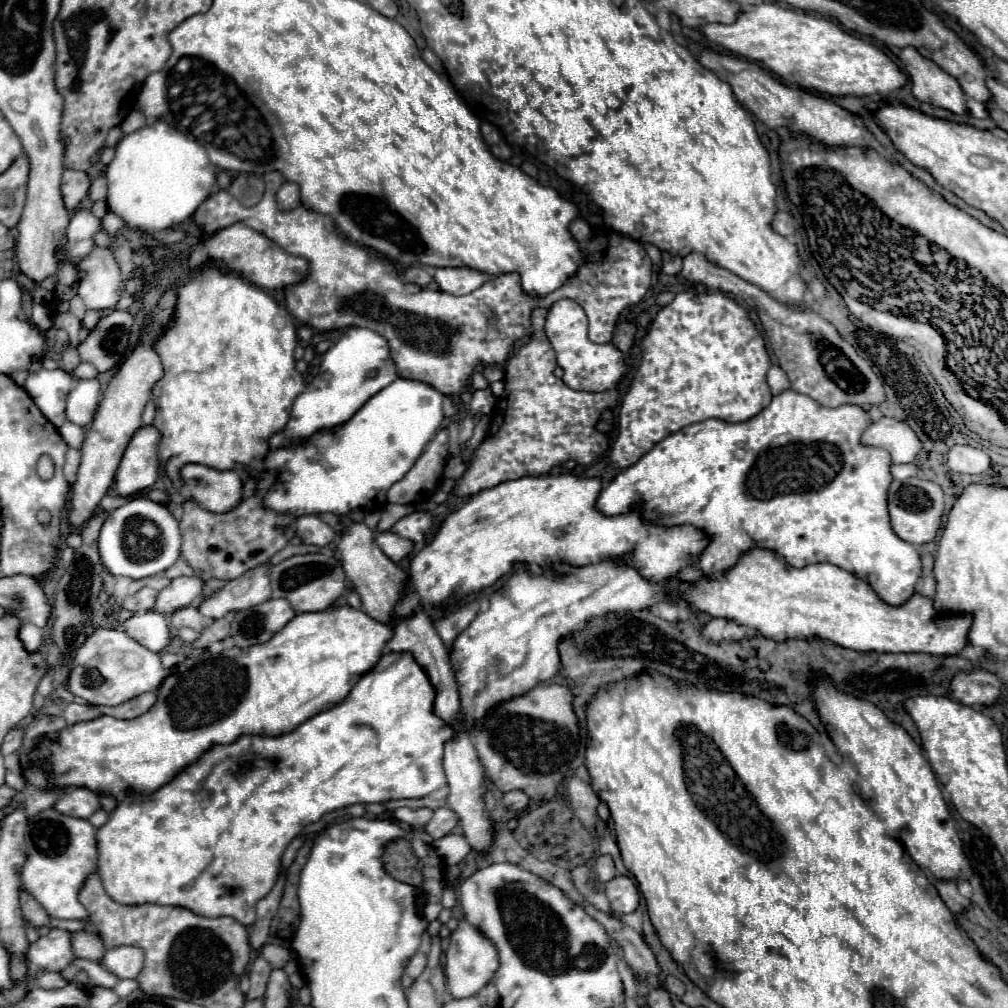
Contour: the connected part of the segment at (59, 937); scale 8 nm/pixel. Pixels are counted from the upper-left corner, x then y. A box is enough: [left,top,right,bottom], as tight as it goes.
[27,928,75,980]

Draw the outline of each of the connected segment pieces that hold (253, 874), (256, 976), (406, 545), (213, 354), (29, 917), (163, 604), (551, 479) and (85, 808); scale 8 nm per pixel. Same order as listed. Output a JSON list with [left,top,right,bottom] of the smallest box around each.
[[97,652,457,926],[247,956,271,1000],[377,532,413,562],[153,268,305,488],[21,890,49,928],[153,574,205,614],[395,474,707,618],[55,788,101,818]]

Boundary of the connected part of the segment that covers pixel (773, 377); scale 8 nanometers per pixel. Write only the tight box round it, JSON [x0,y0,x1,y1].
[767,366,789,396]

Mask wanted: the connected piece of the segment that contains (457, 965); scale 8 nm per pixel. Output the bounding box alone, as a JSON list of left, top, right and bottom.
[445,920,497,998]

